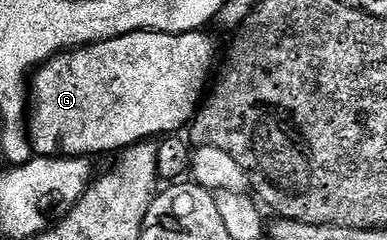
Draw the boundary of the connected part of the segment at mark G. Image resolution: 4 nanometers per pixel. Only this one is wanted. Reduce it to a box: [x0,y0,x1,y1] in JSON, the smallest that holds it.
[28,30,215,158]

